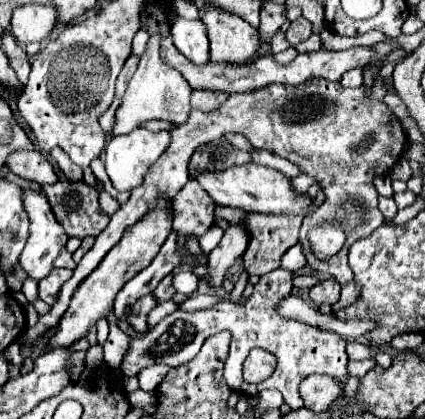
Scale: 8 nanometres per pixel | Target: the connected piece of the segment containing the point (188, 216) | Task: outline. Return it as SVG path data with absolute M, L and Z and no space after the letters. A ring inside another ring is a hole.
M314 78L305 81L303 85L297 85L297 87L275 83L275 85L267 85L261 91L255 91L255 93L229 95L229 99L223 103L223 107L213 111L213 113L203 113L203 111L193 109L187 123L179 125L177 129L171 131L173 139L171 139L169 149L149 169L149 175L145 177L143 185L133 189L129 201L125 205L121 205L121 209L117 213L111 215L109 225L95 239L95 245L89 251L89 255L85 255L81 259L81 263L75 267L73 277L61 287L59 301L51 307L49 315L39 317L37 325L27 329L27 343L25 345L33 345L33 341L43 331L57 325L57 321L65 313L69 299L71 299L73 291L77 289L77 285L99 265L99 261L109 253L109 249L119 243L119 239L127 227L135 225L139 219L143 219L149 211L153 211L157 207L159 199L169 201L175 195L175 199L171 201L173 229L181 235L193 233L193 235L201 237L215 223L215 215L213 215L215 201L207 195L207 191L195 179L189 181L187 165L189 165L189 159L191 159L195 147L205 145L213 139L219 139L223 133L241 133L251 141L253 147L275 151L275 153L279 153L279 157L285 157L285 159L297 163L305 175L311 175L317 179L317 183L325 191L325 201L317 209L317 213L313 213L309 219L303 221L299 243L305 249L307 263L311 269L331 275L339 285L347 285L349 281L353 281L353 271L349 269L349 263L347 263L349 247L353 245L353 241L367 237L371 231L375 231L385 221L381 211L377 209L377 191L375 191L373 181L375 181L375 177L387 175L389 169L397 165L397 161L401 159L405 145L407 145L407 135L405 135L401 123L395 119L395 115L389 111L389 107L381 101L375 101L371 93L373 93L373 87L367 93L365 85L359 89L345 89L341 83L331 83L327 79ZM365 133L367 135L373 133L375 143L367 149L365 155L351 153L351 147L355 143L363 141ZM327 219L339 219L345 225L347 241L337 255L329 257L327 261L321 261L313 255L313 249L309 247L307 233L313 225L327 221Z

